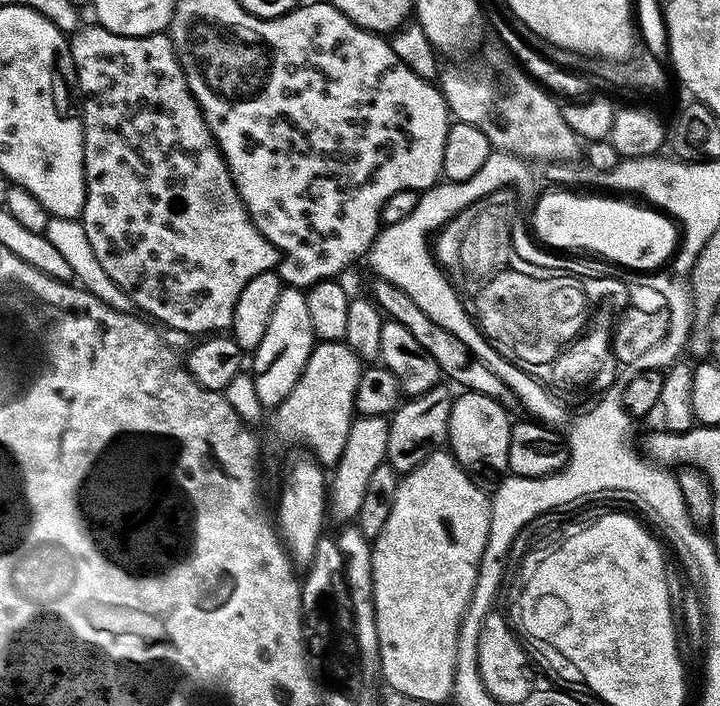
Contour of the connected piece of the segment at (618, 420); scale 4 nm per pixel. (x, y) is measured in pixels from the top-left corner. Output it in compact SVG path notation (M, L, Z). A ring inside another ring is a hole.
M493 151L486 158L482 170L474 174L474 178L462 182L441 182L436 187L421 192L418 206L414 206L414 210L410 210L410 214L406 214L402 222L387 225L378 233L372 243L372 250L366 257L367 263L372 263L377 277L402 289L438 326L456 335L477 359L506 384L513 397L517 401L520 399L528 407L527 415L556 431L567 447L567 463L561 470L538 478L508 474L495 485L496 493L493 491L490 496L492 517L488 545L482 554L472 600L460 624L460 642L464 646L474 646L478 642L482 622L486 614L493 611L496 591L499 590L500 583L505 583L506 580L500 561L504 548L508 548L512 532L516 532L516 528L520 528L520 524L524 524L528 516L538 518L543 512L550 510L552 504L580 496L581 493L593 493L594 490L634 490L636 496L648 496L648 500L652 500L656 508L668 508L668 496L656 496L656 492L672 492L672 496L676 496L676 487L680 485L671 471L647 459L640 460L641 453L632 449L634 424L630 416L632 414L626 407L626 394L622 384L608 387L595 404L582 414L563 408L541 381L514 366L496 351L493 344L489 344L470 312L468 317L468 312L464 309L467 308L465 301L460 299L451 279L436 263L430 251L430 237L433 233L443 228L466 206L483 200L491 192L511 189L511 184L519 178L523 168L526 168L526 164L520 157L511 156L509 152Z

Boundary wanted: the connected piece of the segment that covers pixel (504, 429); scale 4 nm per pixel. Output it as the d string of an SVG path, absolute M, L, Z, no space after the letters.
M461 391L452 401L446 444L454 459L477 481L496 482L509 471L507 459L513 421L508 420L507 411L494 398L472 391Z

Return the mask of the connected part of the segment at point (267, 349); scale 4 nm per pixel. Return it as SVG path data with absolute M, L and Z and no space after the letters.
M285 287L278 298L278 306L274 306L274 314L270 314L270 326L266 326L262 342L258 342L255 352L250 356L250 375L265 409L275 409L288 397L290 390L294 390L313 347L314 337L306 295L301 289Z

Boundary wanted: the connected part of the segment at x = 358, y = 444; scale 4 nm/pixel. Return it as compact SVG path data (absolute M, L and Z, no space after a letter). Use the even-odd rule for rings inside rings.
M357 415L350 426L350 434L346 438L346 450L338 458L338 462L330 472L330 516L339 522L355 521L358 510L362 510L362 498L366 498L366 485L378 466L387 461L387 442L389 441L389 417Z

